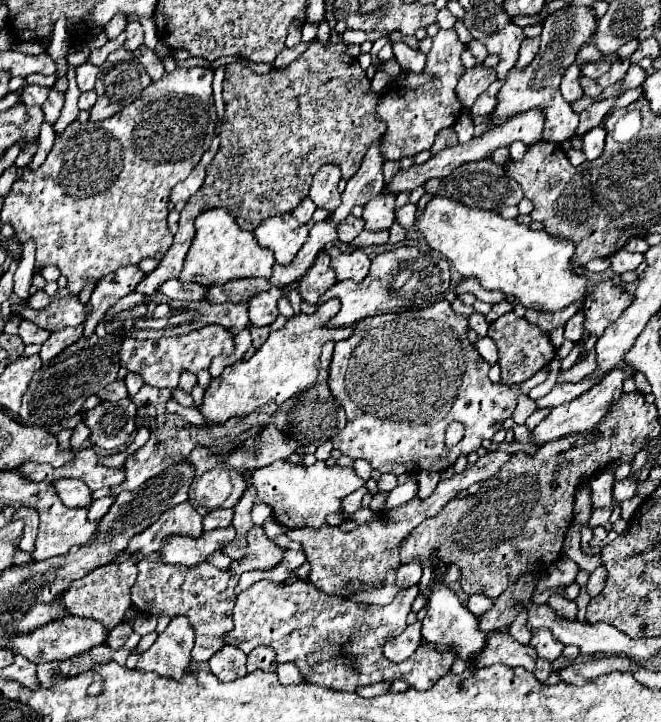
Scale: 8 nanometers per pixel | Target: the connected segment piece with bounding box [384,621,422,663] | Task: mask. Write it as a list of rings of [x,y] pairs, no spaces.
[[[416,621],[414,625],[408,625],[408,627],[404,629],[404,633],[400,633],[398,637],[386,641],[386,645],[384,645],[384,655],[386,655],[390,661],[394,661],[394,663],[406,661],[406,659],[418,649],[418,645],[420,645],[420,639],[422,639],[422,635],[420,635],[420,625],[422,625],[422,623]]]

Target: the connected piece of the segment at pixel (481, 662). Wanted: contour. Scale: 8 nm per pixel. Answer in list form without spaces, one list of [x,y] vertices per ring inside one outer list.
[[[492,631],[488,633],[486,649],[478,653],[476,667],[490,667],[494,663],[502,665],[522,665],[528,671],[534,671],[536,663],[536,653],[534,647],[530,645],[520,645],[508,631]]]

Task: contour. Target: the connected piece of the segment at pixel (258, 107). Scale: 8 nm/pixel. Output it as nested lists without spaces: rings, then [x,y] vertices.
[[[332,29],[330,41],[322,43],[314,39],[308,49],[290,65],[280,69],[270,69],[264,75],[256,75],[242,63],[234,61],[226,65],[224,77],[224,121],[220,131],[220,149],[206,169],[206,181],[202,189],[186,201],[186,207],[180,213],[178,233],[174,235],[174,245],[160,261],[158,269],[148,273],[144,281],[136,287],[140,293],[156,293],[158,287],[168,281],[170,277],[178,277],[182,271],[184,257],[194,239],[194,219],[214,207],[226,209],[236,223],[244,231],[254,231],[264,219],[272,215],[292,213],[300,201],[308,195],[312,175],[326,163],[338,165],[342,171],[342,179],[350,179],[362,165],[366,149],[386,133],[386,123],[376,115],[376,107],[380,101],[380,93],[374,93],[370,87],[370,79],[366,77],[364,69],[360,67],[358,59],[346,53],[348,45],[342,41],[342,35]]]

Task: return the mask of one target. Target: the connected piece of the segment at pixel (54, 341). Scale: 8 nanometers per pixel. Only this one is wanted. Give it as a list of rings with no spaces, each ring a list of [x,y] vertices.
[[[82,325],[80,327],[70,327],[70,329],[60,329],[60,331],[54,331],[50,335],[50,339],[44,343],[42,351],[40,351],[40,357],[42,361],[50,361],[52,357],[56,357],[62,349],[70,347],[72,343],[76,343],[78,339],[82,337]]]

